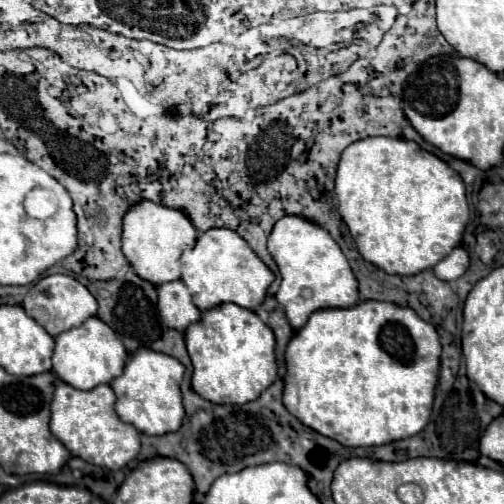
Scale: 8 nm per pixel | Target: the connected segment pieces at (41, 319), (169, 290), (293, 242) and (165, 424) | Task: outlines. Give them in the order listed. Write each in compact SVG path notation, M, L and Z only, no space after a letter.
M49 275L37 281L29 293L23 299L25 313L35 319L51 337L57 337L63 331L69 331L73 327L79 327L85 319L93 317L97 313L97 301L95 297L83 287L79 281L75 281L69 275Z
M171 281L157 287L159 301L157 311L161 315L161 321L175 331L185 333L185 329L201 319L201 311L193 305L191 295L183 281Z
M297 215L279 219L269 235L269 253L283 277L277 301L285 307L285 315L295 331L299 331L309 315L327 307L353 307L359 301L357 279L329 231Z
M139 349L137 353L133 353L123 369L123 375L113 379L111 383L117 395L115 411L119 419L137 427L137 431L145 435L165 435L177 431L185 417L179 389L183 373L185 367L165 353L157 353L151 349Z

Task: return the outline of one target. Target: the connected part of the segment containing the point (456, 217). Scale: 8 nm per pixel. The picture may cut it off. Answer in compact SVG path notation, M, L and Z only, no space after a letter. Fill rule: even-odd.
M367 137L351 143L339 161L335 177L339 215L347 223L359 253L365 261L381 267L389 275L417 275L437 265L453 247L461 243L469 221L465 185L445 161L423 151L417 143L401 137Z

